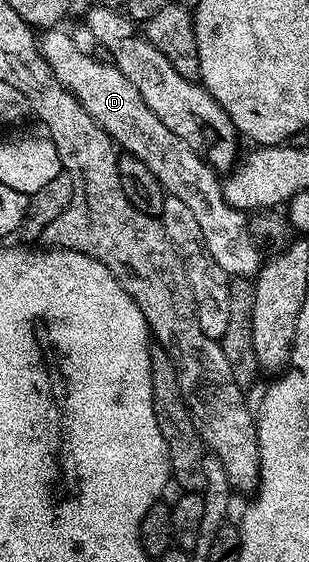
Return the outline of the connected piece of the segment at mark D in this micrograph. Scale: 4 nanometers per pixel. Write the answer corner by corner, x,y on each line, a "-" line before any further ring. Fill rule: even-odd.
60,28
45,30
38,38
40,55
46,60
46,64
52,69
56,79
80,101
82,108
86,108
88,115
110,135
112,141
123,153
138,156
138,160
142,160
142,164
146,164
146,168
150,168
150,172
158,176
165,191
178,196
178,200
182,200
190,208
190,212
194,212
194,217
198,220
198,228
202,228
204,249
218,264
218,268
222,268
232,278
251,279
259,274
262,255
260,249
250,240
248,218
245,211
235,210
224,199
224,188
217,171
213,170
207,162
203,162
182,140
178,140
178,136
174,136
174,132
170,132
170,128
166,128
166,124
162,124
162,120
154,116
154,112
150,112
146,100
142,100
142,92
138,92
138,88
134,88
134,84
130,84
130,80
122,76
122,72
115,64
111,66
98,64
98,60
94,60
91,53
84,51
83,54
76,47
75,40
70,35
63,34
62,31
63,29

